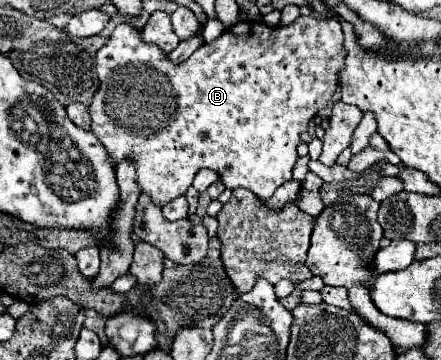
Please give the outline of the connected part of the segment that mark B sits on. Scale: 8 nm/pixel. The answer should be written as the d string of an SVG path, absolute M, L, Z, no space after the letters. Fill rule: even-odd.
M299 16L295 22L291 22L289 26L267 26L263 22L237 22L233 26L229 26L219 38L215 38L213 42L203 44L203 48L197 48L191 58L187 58L181 64L173 64L167 54L151 42L143 42L141 38L141 28L133 26L131 22L121 22L109 36L107 44L99 48L97 52L97 76L99 76L99 90L95 92L91 104L89 104L89 114L91 114L91 132L95 134L95 138L105 146L107 154L109 154L109 162L113 166L121 164L123 160L131 160L135 164L135 172L137 172L137 184L141 188L141 192L149 194L151 202L157 206L167 204L169 200L181 196L187 192L187 188L191 186L195 174L201 168L211 168L215 172L219 172L223 184L227 188L247 188L251 190L255 196L259 198L267 198L271 196L271 192L275 192L275 188L279 188L279 184L287 182L291 178L291 170L293 164L297 162L297 146L301 144L301 134L307 132L311 118L315 118L315 114L319 114L329 98L333 96L335 88L337 88L337 70L343 66L345 60L345 52L343 52L343 32L341 32L341 24L335 18L315 18L315 16Z

